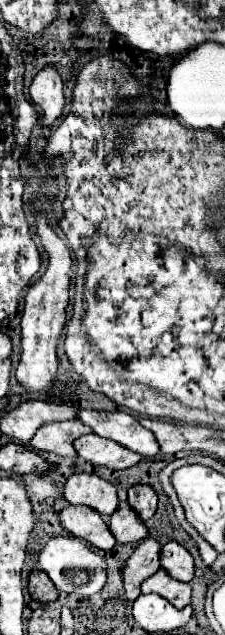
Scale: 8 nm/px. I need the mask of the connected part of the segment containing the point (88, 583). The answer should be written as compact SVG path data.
M57 536L51 538L43 550L39 552L39 568L53 580L53 584L65 592L65 594L79 594L79 596L91 596L97 594L103 584L105 584L105 576L107 576L107 564L105 558L87 548L85 544L81 544L81 540L73 538L73 536Z

